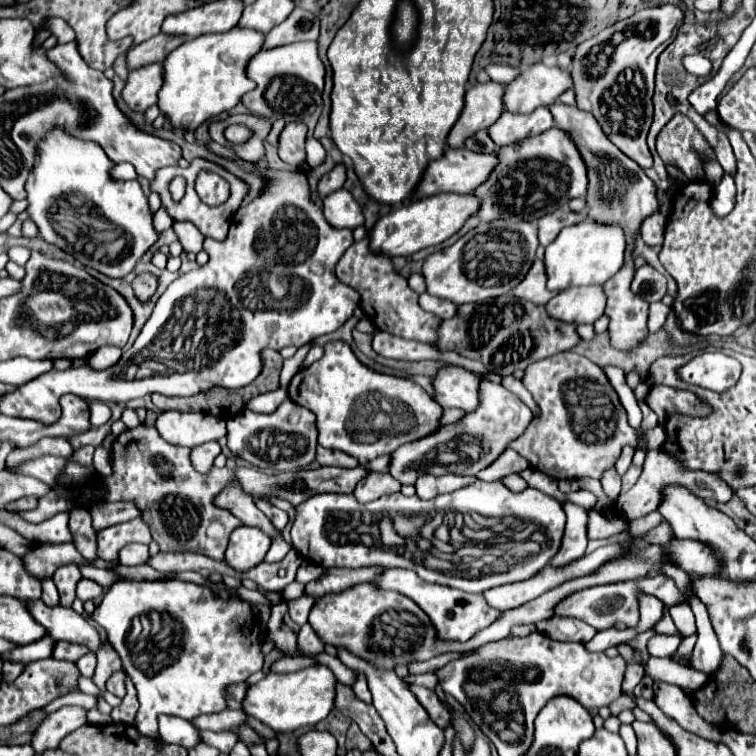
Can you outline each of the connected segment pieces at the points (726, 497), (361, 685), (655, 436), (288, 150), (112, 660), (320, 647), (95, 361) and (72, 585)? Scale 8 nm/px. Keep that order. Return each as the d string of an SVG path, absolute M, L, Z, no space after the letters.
M712 475L710 491L714 493L714 499L716 499L716 501L730 501L730 497L732 497L732 493L734 493L722 479L716 479L716 475Z
M358 675L356 683L354 683L354 693L356 693L356 697L358 697L360 701L364 701L364 703L372 703L372 695L370 695L370 691L368 691L366 677L364 677L364 675Z
M660 425L652 430L641 430L640 433L642 433L645 438L647 450L662 447L664 439L666 439L666 435L664 435L664 427Z
M288 123L280 135L278 143L278 155L284 163L292 167L300 167L306 161L306 125L300 123Z
M102 641L102 645L96 649L96 657L98 657L98 667L96 667L96 673L92 679L100 689L104 689L110 675L122 669L122 661L108 641Z
M306 623L304 627L300 627L300 633L298 633L298 645L302 651L314 655L318 651L324 651L324 643L320 641L320 637L312 631L312 627Z
M106 345L106 347L100 347L96 353L92 353L88 357L88 363L94 369L108 369L108 367L112 367L120 359L120 355L122 355L122 351L118 347Z
M64 565L56 571L56 575L52 575L52 579L60 593L60 605L70 607L76 599L76 585L82 579L80 569L76 565Z

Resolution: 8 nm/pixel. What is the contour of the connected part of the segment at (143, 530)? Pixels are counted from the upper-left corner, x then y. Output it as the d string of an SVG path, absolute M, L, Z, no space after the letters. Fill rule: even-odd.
M132 519L128 523L118 523L98 532L98 551L102 559L110 561L118 557L118 551L128 543L150 543L150 529L142 519Z

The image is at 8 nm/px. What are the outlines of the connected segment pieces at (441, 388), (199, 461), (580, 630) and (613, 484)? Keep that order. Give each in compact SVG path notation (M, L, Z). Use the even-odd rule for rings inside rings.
M444 365L436 371L434 379L434 399L442 409L462 409L464 413L472 413L478 407L480 395L480 377L472 371L458 365Z
M214 441L194 447L192 449L192 467L196 467L196 471L200 471L200 473L208 473L218 453L220 453L220 445Z
M558 615L536 623L536 629L556 641L582 641L582 643L586 643L596 635L596 629L590 627L588 623L578 621L578 619L570 619L570 617L558 617Z
M612 467L612 469L606 469L606 471L602 473L600 483L602 483L604 493L606 493L608 497L612 497L612 501L616 501L616 497L620 495L620 477L618 477L618 473L616 473L614 467Z

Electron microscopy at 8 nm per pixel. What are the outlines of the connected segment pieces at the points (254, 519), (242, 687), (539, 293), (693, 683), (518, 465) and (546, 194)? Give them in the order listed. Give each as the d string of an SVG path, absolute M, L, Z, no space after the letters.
M230 481L230 487L224 491L220 491L216 495L216 507L218 509L228 509L236 519L240 519L244 525L254 525L258 529L262 529L268 537L276 537L280 531L272 527L272 523L258 511L258 507L254 505L254 497L248 495L238 481Z
M238 683L238 685L228 687L228 691L226 691L228 707L230 707L230 709L242 709L240 703L244 701L244 695L246 695L246 683Z
M534 261L530 273L526 275L526 279L514 289L514 295L516 297L522 297L522 299L528 299L536 305L544 305L548 303L548 299L552 299L552 295L556 295L556 291L548 291L546 289L546 267L544 267L544 261Z
M650 656L648 662L644 665L645 675L653 681L661 681L678 685L682 689L702 689L708 683L708 675L700 673L688 665L680 665L676 659L668 659Z
M506 449L490 467L476 473L476 479L480 479L480 481L498 481L498 479L502 479L506 475L520 473L520 471L524 471L528 467L530 467L530 463L522 455L518 455L512 449Z
M552 127L536 137L528 137L520 143L502 147L498 151L498 157L500 157L500 163L488 177L488 183L484 183L476 189L476 197L480 197L480 201L482 201L476 217L480 217L486 223L494 221L494 219L532 221L534 223L540 217L564 207L570 199L586 195L588 177L586 177L586 169L584 169L584 159L580 159L580 151L578 151L576 143L572 143L572 137L558 127Z

